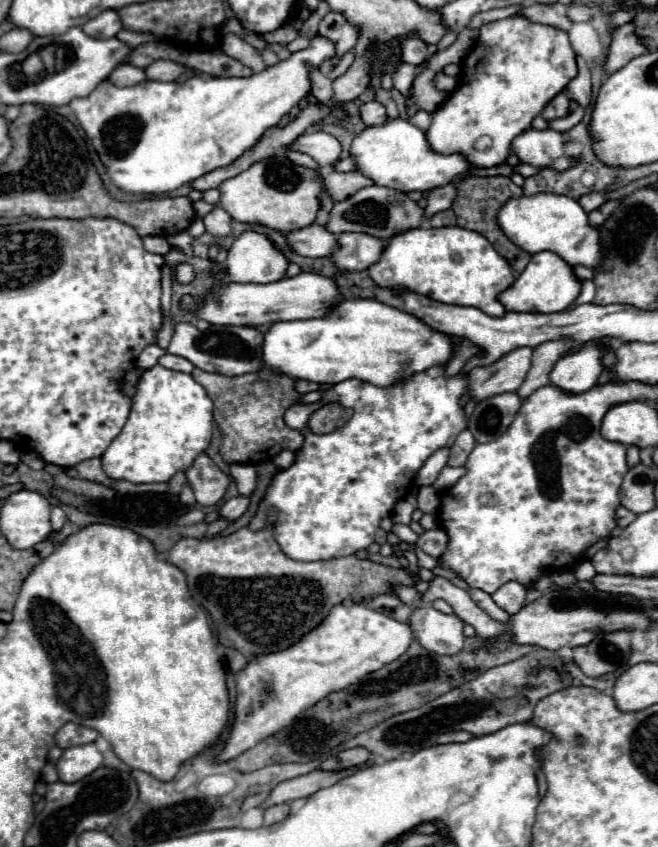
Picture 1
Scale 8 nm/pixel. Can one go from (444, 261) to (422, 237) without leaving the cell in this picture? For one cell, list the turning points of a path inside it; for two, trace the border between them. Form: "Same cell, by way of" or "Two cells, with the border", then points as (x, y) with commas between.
Same cell, by way of (434, 267), (412, 261)

